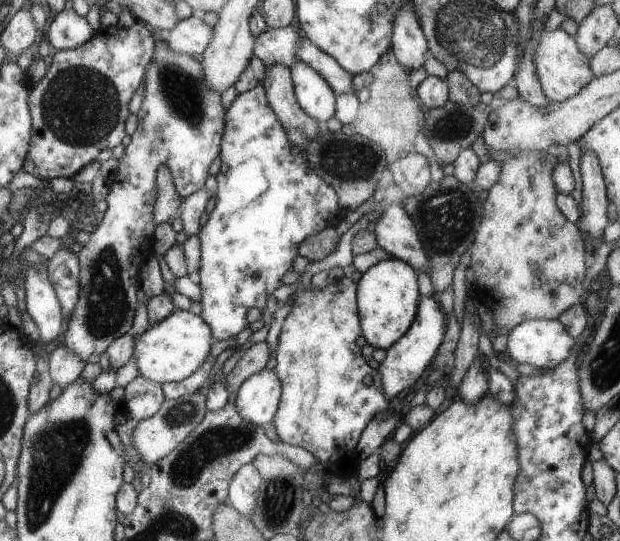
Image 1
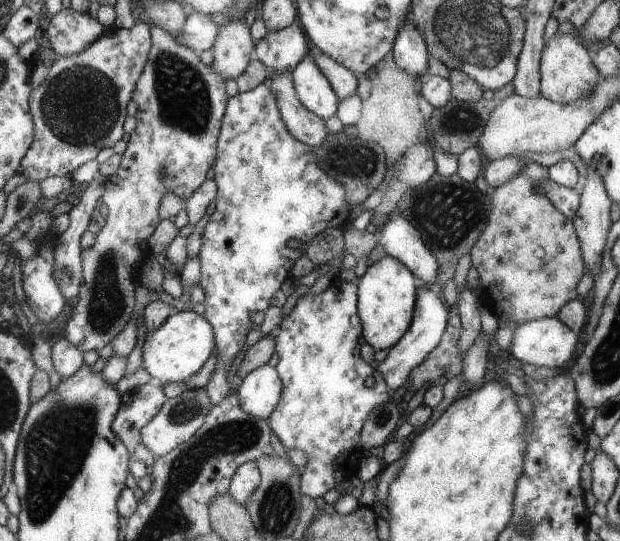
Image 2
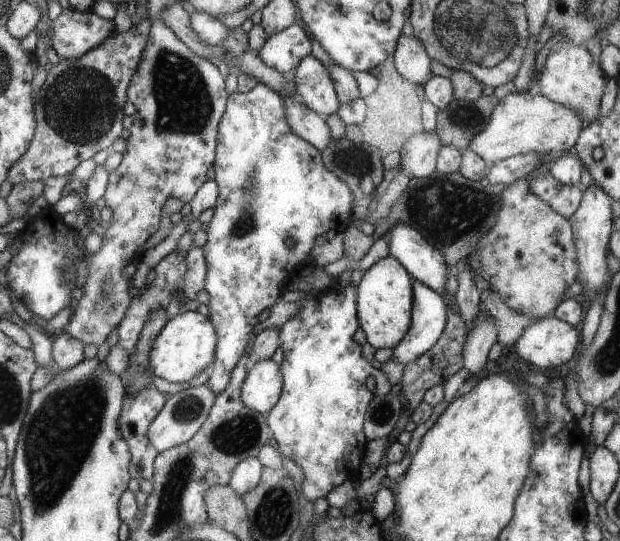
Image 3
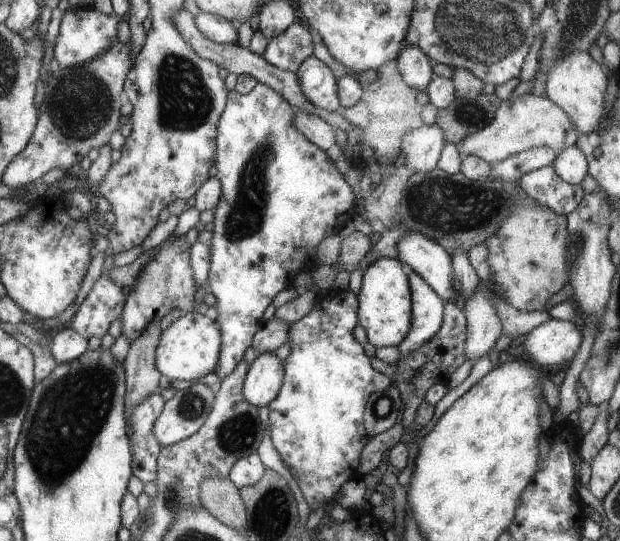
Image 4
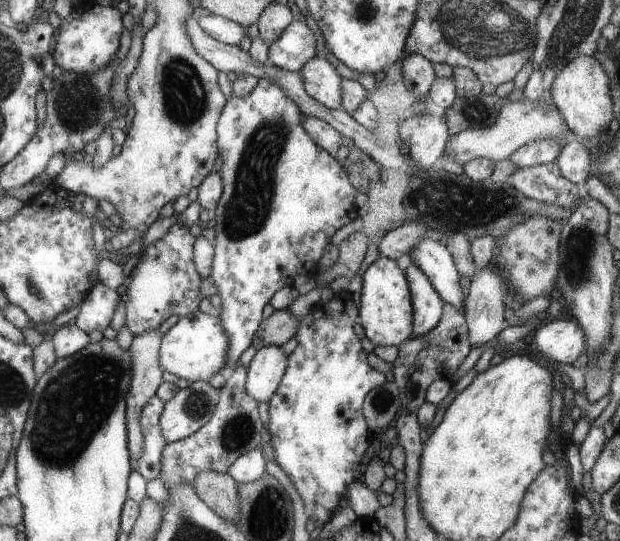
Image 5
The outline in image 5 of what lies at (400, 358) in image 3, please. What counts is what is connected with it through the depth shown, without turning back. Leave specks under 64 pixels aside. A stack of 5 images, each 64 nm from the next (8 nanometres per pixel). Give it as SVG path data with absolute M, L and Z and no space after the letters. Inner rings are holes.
M413 261L405 268L412 297L412 334L427 333L440 320L443 301L424 273Z

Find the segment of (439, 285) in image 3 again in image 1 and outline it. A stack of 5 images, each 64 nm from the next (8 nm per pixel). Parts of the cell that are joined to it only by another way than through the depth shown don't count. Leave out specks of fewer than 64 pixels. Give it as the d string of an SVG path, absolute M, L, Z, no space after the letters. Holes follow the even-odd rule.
M387 205L375 223L376 243L389 257L400 258L428 276L429 256L425 254L416 225L403 206Z

